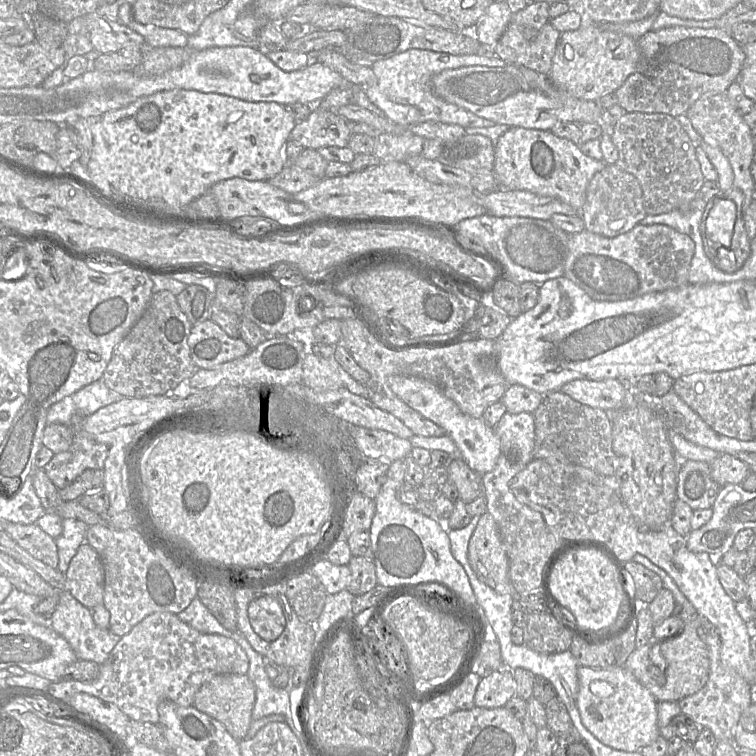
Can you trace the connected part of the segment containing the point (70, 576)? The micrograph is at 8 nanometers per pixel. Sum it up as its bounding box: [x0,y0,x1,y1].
[65,543,104,608]

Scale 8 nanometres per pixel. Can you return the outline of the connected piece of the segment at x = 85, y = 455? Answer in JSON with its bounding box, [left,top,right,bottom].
[43,415,109,489]

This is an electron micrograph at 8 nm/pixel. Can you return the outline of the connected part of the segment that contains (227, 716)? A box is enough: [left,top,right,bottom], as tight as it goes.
[193,674,255,741]

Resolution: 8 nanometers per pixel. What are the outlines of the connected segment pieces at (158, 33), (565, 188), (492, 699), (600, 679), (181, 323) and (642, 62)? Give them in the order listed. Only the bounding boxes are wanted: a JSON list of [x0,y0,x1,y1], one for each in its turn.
[[127,19,188,48],[493,127,605,213],[474,667,515,709],[577,666,661,752],[102,290,199,398],[615,26,746,117]]

